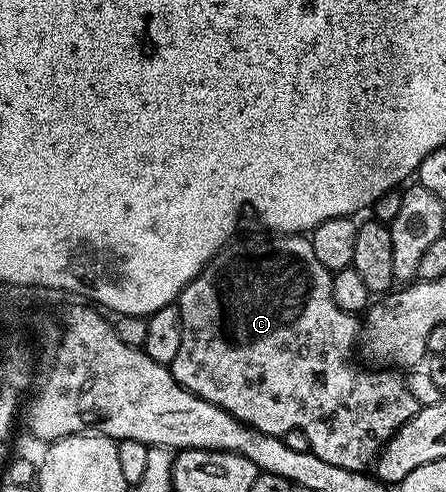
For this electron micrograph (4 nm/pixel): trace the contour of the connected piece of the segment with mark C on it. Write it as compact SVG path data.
M265 235L269 237L245 237L242 241L238 239L230 240L229 244L225 246L221 252L216 253L209 262L203 267L201 272L194 281L189 284L181 292L179 298L179 308L181 310L181 322L183 323L183 343L179 343L179 355L175 355L175 359L172 363L173 378L185 388L187 391L191 391L195 395L199 395L203 399L207 399L211 403L215 403L219 407L223 407L223 411L227 411L231 415L235 415L235 419L239 419L244 425L251 426L255 431L263 431L267 435L272 437L284 438L287 431L303 431L303 435L307 435L307 443L309 444L310 450L315 455L319 455L319 459L323 459L327 463L335 463L335 467L347 467L348 469L359 469L362 471L368 470L370 466L377 460L378 453L384 449L385 444L393 438L395 431L399 431L403 427L403 423L407 423L407 419L411 419L416 415L418 411L418 403L415 399L415 395L411 395L411 387L409 386L408 380L404 376L400 377L400 372L394 371L389 367L366 367L364 364L356 365L353 362L353 348L358 348L359 342L363 337L363 325L360 320L354 314L343 311L343 307L339 307L335 303L333 298L333 273L327 267L323 267L323 263L319 263L319 259L315 259L315 251L313 250L313 242L308 236L305 235Z

